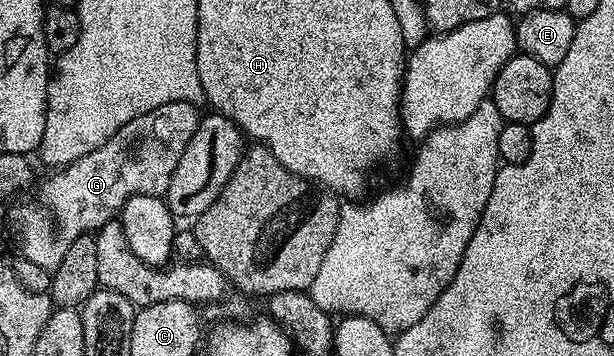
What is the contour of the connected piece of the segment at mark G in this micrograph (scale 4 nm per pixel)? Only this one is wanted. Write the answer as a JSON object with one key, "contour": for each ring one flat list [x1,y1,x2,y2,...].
{"contour":[[191,103,162,105,142,117,134,117,106,145,94,149,68,167,51,172,52,176,40,187,40,203,52,214,56,227,48,215,32,207,16,211,16,235,20,238,19,254,42,269,55,272,66,256,68,246,79,235,99,231,102,225,113,222,132,195,167,196,170,177,178,165,178,157,186,149,194,129,200,124,201,112]]}

